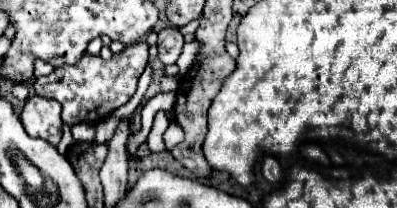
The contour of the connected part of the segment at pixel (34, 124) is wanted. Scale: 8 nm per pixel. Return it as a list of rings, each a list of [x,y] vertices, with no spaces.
[[[40,95],[28,97],[20,113],[20,121],[26,133],[32,137],[42,137],[54,145],[58,145],[58,141],[62,139],[60,103],[54,99],[46,99]]]

